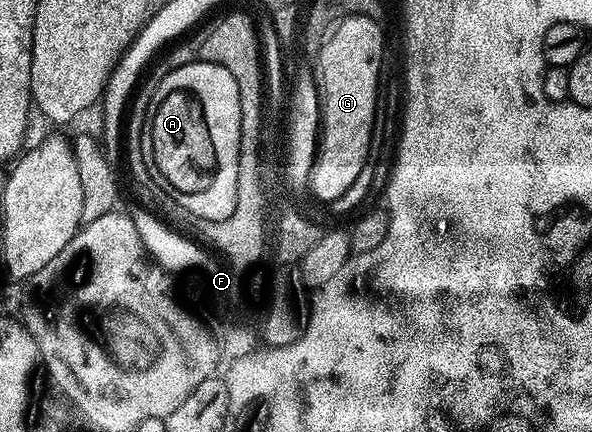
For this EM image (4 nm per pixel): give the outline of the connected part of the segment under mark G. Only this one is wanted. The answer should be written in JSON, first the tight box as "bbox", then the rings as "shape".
{"bbox":[308,16,385,202],"shape":[[[348,16],[346,20],[337,21],[316,52],[320,131],[308,191],[322,202],[339,198],[339,194],[355,182],[359,170],[363,170],[363,162],[371,159],[369,147],[379,105],[377,79],[385,56],[385,32],[381,26],[366,16]]]}

